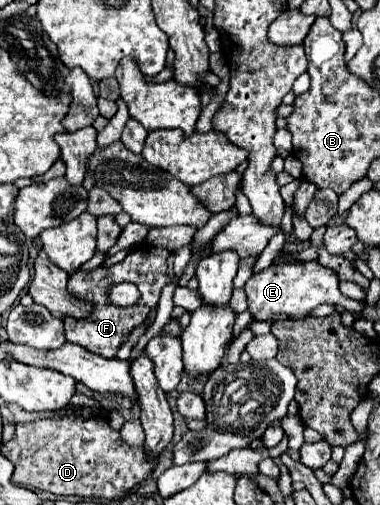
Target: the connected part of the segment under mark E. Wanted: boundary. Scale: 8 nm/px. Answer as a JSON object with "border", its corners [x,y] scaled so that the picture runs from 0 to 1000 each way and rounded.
{"border":[[[805,517],[805,521],[768,521],[768,525],[711,525],[705,533],[663,545],[647,564],[647,592],[653,592],[653,620],[674,636],[711,636],[721,624],[758,624],[763,632],[800,632],[816,624],[821,612],[837,604],[895,604],[916,616],[937,612],[947,604],[942,596],[916,592],[889,572],[889,549],[874,533],[847,529],[837,517]]]}

